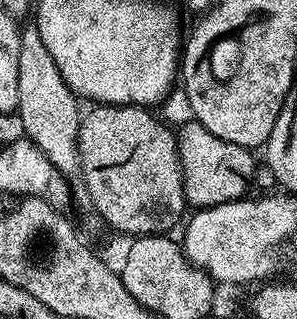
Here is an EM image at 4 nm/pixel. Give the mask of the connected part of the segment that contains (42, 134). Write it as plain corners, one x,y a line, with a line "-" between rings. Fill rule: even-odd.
29,23
29,26
22,28
21,42
19,43
19,73
18,73
18,99
19,103
16,112
21,114
23,119
23,131
25,137
33,142
33,145
47,157
50,163
61,172
66,182
72,183
71,193
74,198
85,197
85,182
78,179
81,176
81,164
79,163
79,151
77,150
77,136
81,126
83,109
80,109
79,99
67,87
63,75
59,75
59,67
55,67
55,59
43,47
43,39
39,39
39,31
36,24

